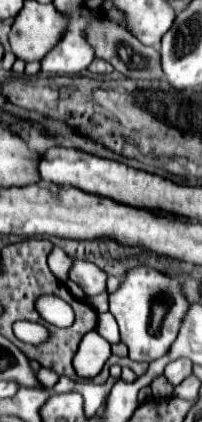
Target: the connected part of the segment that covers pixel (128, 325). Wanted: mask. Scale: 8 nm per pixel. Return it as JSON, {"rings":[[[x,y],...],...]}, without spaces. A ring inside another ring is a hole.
{"rings":[[[138,264],[126,272],[118,290],[110,294],[110,312],[120,326],[122,342],[130,350],[130,360],[152,362],[164,356],[178,336],[180,322],[186,314],[186,296],[182,284],[150,266]]]}

